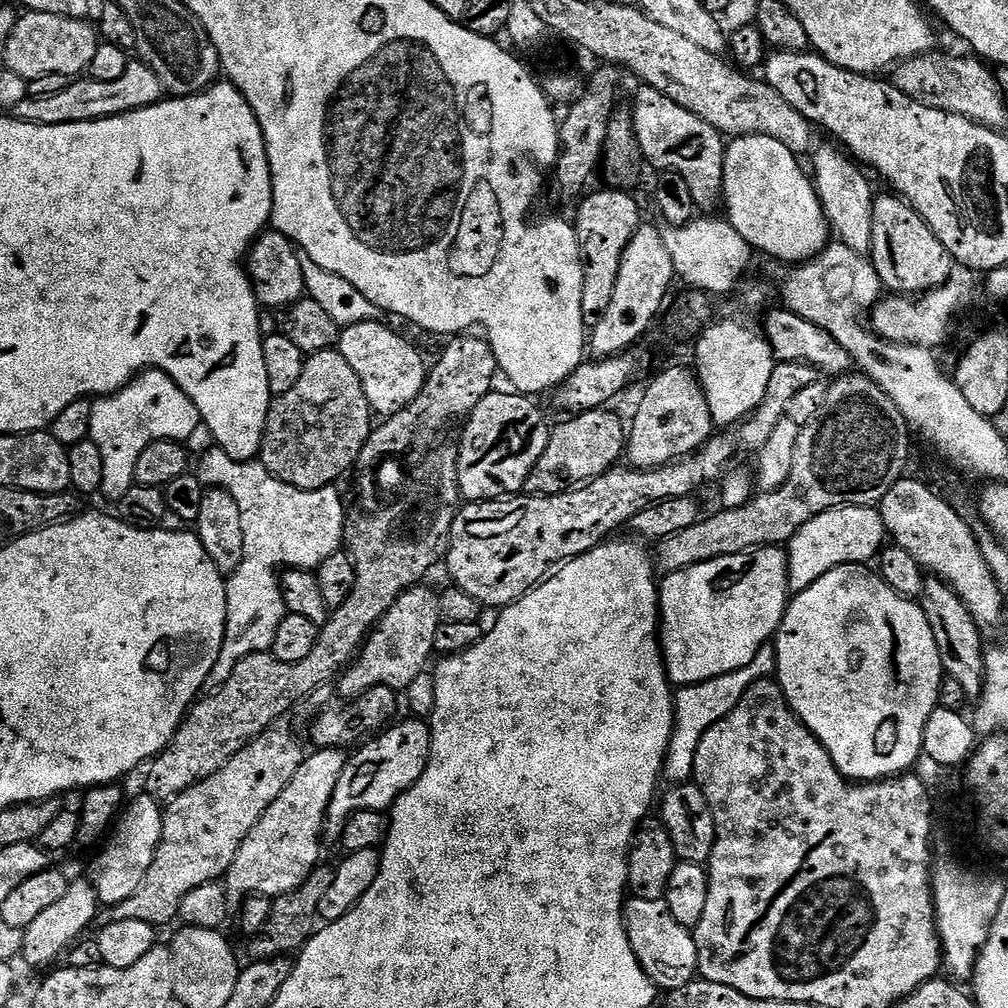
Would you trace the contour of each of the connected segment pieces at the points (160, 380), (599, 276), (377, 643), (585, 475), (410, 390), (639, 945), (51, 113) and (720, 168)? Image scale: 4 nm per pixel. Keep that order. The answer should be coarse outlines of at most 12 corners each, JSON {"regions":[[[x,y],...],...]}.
{"regions":[[[164,372],[99,397],[88,439],[102,454],[101,497],[136,483],[138,454],[188,442],[202,421]],[[631,191],[585,195],[574,219],[582,310],[599,317],[642,223]],[[417,586],[390,606],[339,677],[345,701],[407,690],[429,667],[440,597]],[[607,407],[548,433],[524,492],[553,496],[606,474],[626,452]],[[380,320],[344,328],[338,351],[373,413],[418,398],[428,368]],[[632,898],[624,925],[660,990],[697,979],[689,925],[667,899]],[[139,58],[118,78],[76,78],[27,96],[15,119],[62,126],[159,104],[158,74]],[[639,90],[641,157],[682,174],[697,209],[724,195],[725,137],[665,92]]]}

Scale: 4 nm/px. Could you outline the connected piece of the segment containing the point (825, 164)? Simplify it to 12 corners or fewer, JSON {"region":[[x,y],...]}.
{"region":[[839,147],[810,172],[835,239],[871,253],[874,191]]}

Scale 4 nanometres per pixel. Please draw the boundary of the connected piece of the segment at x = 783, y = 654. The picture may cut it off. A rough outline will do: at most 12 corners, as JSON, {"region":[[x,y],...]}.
{"region":[[867,563],[795,593],[774,673],[853,782],[907,773],[946,673]]}

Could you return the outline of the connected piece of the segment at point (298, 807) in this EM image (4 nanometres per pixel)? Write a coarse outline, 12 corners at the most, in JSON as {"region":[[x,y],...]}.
{"region":[[316,748],[246,834],[229,905],[290,894],[321,863],[349,757]]}

